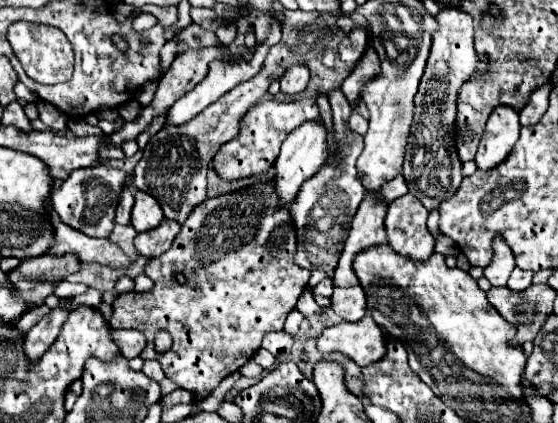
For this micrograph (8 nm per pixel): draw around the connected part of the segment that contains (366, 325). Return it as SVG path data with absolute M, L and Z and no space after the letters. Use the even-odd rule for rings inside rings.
M365 316L357 322L339 322L325 328L317 338L317 348L321 352L343 352L359 366L369 366L385 356L387 336L371 316Z

